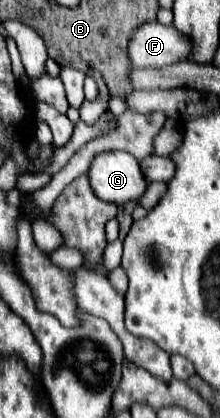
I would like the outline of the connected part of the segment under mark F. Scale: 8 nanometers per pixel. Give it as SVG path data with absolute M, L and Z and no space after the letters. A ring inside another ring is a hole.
M159 21L143 23L129 41L127 53L133 67L161 69L171 63L185 61L191 51L187 37L183 37L173 27L161 25Z

